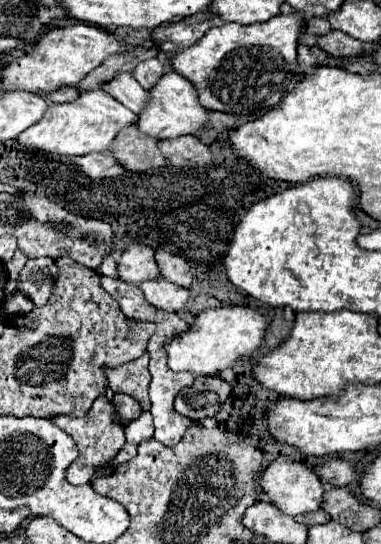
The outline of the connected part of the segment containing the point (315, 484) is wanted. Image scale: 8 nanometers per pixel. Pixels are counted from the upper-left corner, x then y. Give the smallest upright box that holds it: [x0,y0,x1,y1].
[258,458,324,516]

